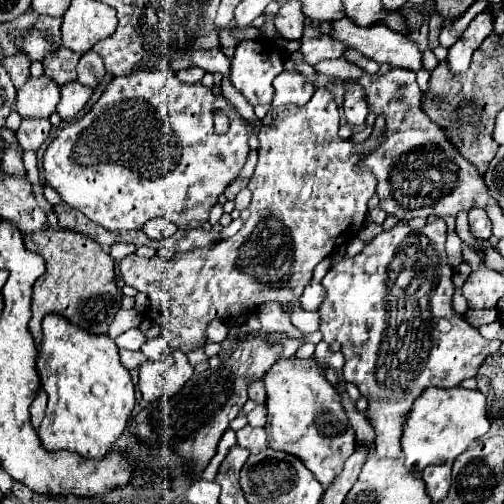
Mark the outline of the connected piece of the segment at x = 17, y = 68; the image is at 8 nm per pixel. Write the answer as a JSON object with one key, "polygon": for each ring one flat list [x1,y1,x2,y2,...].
{"polygon":[[16,53,16,55,10,55,10,57,2,59,2,65,6,67,8,75,12,77,12,83,14,83,16,89,20,89,28,81,28,77,30,77,30,73,28,73,28,67,30,67,28,57]]}

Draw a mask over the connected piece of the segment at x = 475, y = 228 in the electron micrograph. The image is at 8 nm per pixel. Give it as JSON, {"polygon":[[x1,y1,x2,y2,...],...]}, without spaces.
{"polygon":[[472,209,468,213,468,219,470,219,470,231,474,233,474,237,488,241,492,235,492,223,490,223,486,211,484,209]]}

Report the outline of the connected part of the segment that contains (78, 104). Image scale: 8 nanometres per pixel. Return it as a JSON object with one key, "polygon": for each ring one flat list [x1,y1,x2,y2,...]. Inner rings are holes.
{"polygon":[[74,81,74,83,64,85,60,91,62,91,62,97,60,97,60,103,56,107,56,113,62,117,62,121,72,121,88,103,92,89]]}

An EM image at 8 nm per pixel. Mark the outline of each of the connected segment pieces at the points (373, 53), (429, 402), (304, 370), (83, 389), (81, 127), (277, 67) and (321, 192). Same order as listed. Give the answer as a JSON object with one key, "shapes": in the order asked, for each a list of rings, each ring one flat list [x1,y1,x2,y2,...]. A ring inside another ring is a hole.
{"shapes":[[[344,17,344,19,332,23,330,37,336,37,336,41,344,41,344,45,348,45,350,49,360,51,362,55,374,59,376,63,392,63,392,67,404,67,404,69,410,69,410,71,418,71,422,67,422,53,418,51,416,43,412,43,408,37,392,31,384,23,362,29,358,25,354,25,354,21,348,21]],[[428,387,414,401,404,421,404,433,402,433,404,463,414,473,422,473,422,479,426,483,426,493,430,495,432,503,444,501,452,483,450,477,452,465,450,463,442,465,442,463,454,461,460,453,468,449,470,441,478,439,488,429,490,429,490,421,486,413,486,397,480,391,468,391,464,387,454,387,454,389]],[[282,359,266,373,266,409,268,409,268,445,276,451,286,451,302,459,322,487,342,473,346,459,356,449,356,435,348,423,338,391,320,373,322,367,310,359]],[[46,315,42,331,44,341,36,367,48,393,48,407,38,437,48,451,74,451,84,459,102,459,124,433,134,409,132,377,120,363,114,339,88,335,58,315]],[[170,69,134,71,126,77,114,77,82,119,58,131,44,153,46,183,60,193,64,203,110,231,142,229,142,225,154,217,166,217,180,229,192,229,208,219,218,195,224,193,244,167,250,151,248,135,250,131,236,115,234,105,226,97,216,97,214,91,202,83,186,85,178,81],[216,115,230,119,228,133,218,135,214,131]],[[240,41,234,57,232,57,232,75,230,83,246,97,246,101,256,107,256,105,270,105,274,99,274,87,272,81,274,77,284,69,282,53,278,49,270,49,262,45,260,41]],[[324,87,316,89,314,97,304,107,288,105,272,109,272,125,262,125,258,131,258,165,248,183,252,201,248,207,250,219,244,227,230,239,216,241,208,245,208,249,200,247,176,253,170,261,160,259,160,255,154,255,152,259,128,255,118,263,124,281,150,297,150,320,161,328,160,335,172,349,188,353,206,343,204,329,212,319,242,317,248,309,252,311,268,301,280,303,282,309,290,313,290,303,300,299,304,287,312,279,312,269,334,249,356,237,364,227,368,201,376,193,376,179,368,171,356,171,356,161,372,149,354,153,354,145,338,137,338,121,336,101]]]}

